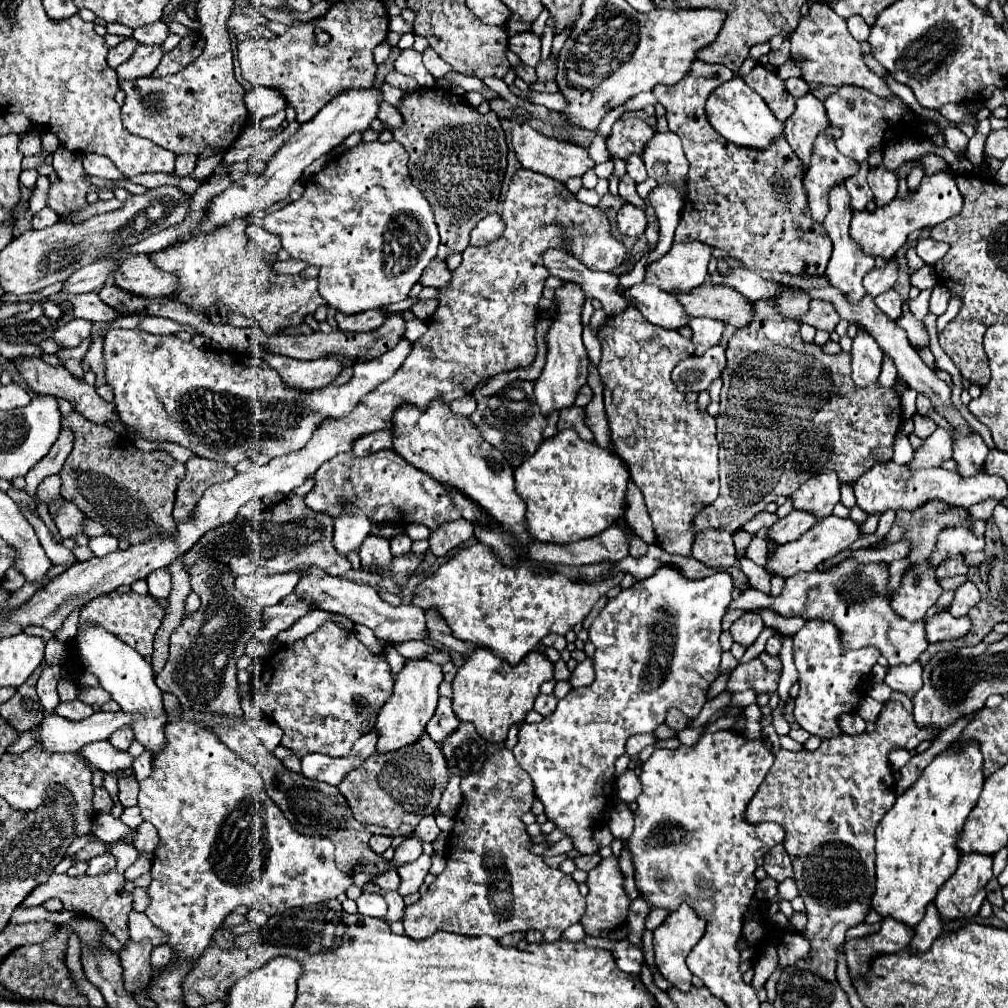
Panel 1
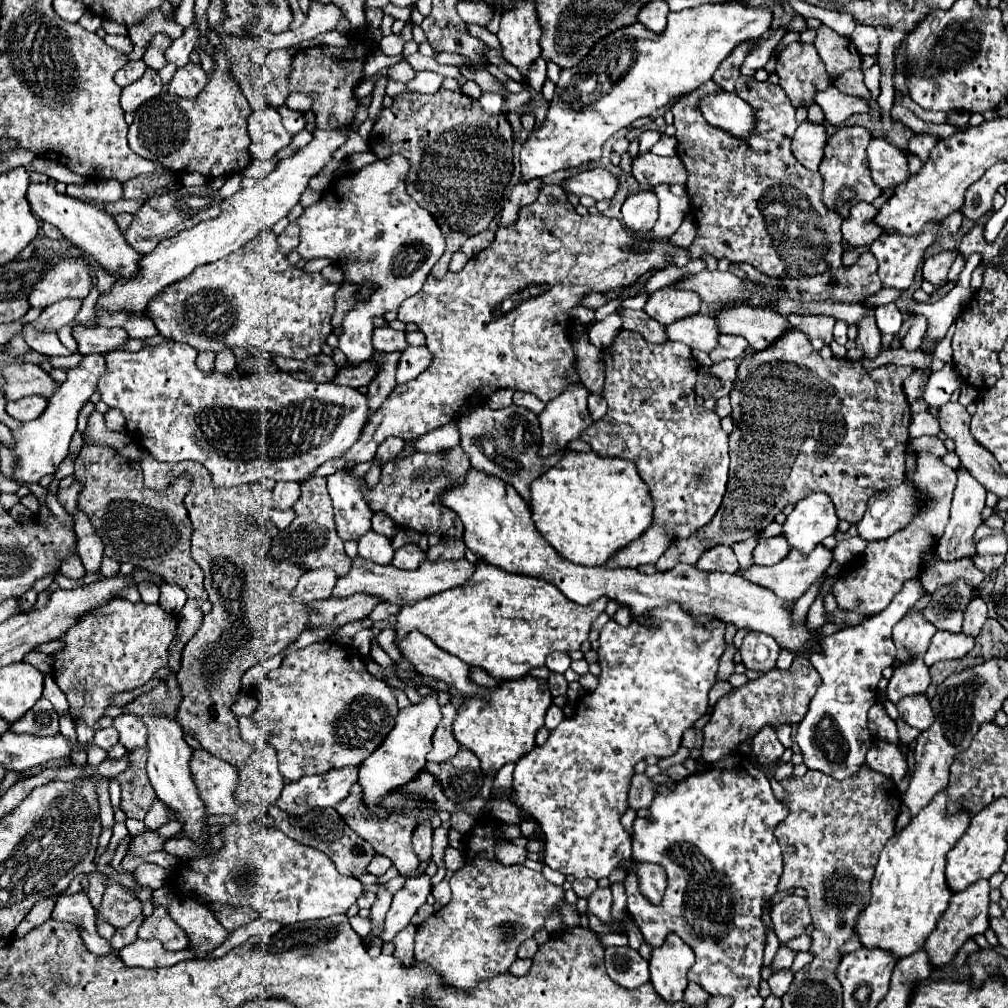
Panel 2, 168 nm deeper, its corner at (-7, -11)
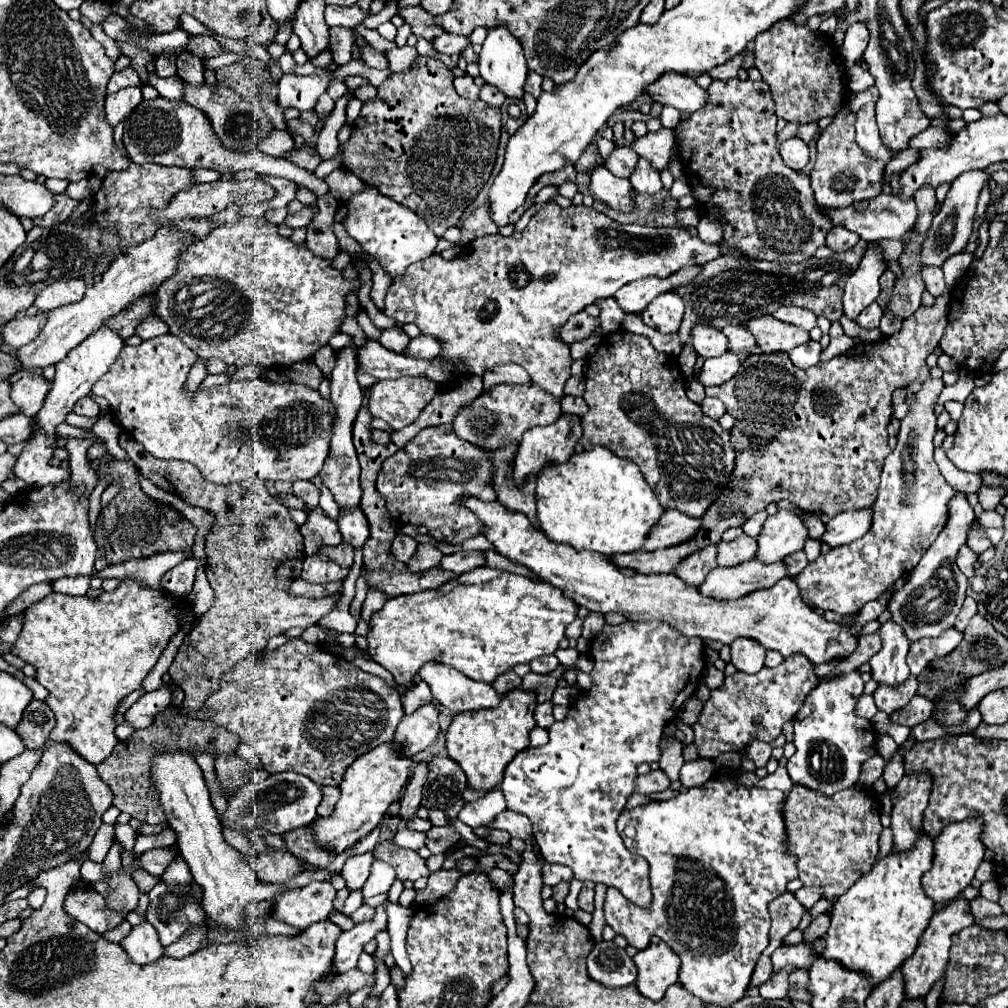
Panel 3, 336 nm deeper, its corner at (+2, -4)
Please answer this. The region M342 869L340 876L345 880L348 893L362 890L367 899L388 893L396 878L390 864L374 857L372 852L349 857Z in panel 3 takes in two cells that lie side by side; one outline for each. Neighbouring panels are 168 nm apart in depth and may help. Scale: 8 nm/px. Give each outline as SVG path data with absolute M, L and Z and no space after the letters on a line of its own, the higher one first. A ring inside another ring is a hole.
M366 852L348 858L340 872L340 876L345 880L348 893L355 890L362 890L367 877L369 877L371 864L373 864L374 854Z
M374 857L369 877L367 877L367 881L362 888L363 897L368 899L384 894L384 892L388 893L391 885L395 882L395 878L396 873L390 864Z

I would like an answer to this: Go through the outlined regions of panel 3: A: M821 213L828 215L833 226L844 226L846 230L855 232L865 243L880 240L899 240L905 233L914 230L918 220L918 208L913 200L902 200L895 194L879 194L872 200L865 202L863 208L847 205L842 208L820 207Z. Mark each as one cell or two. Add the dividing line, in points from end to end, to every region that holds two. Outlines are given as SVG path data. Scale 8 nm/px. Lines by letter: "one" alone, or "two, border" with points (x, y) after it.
A: one

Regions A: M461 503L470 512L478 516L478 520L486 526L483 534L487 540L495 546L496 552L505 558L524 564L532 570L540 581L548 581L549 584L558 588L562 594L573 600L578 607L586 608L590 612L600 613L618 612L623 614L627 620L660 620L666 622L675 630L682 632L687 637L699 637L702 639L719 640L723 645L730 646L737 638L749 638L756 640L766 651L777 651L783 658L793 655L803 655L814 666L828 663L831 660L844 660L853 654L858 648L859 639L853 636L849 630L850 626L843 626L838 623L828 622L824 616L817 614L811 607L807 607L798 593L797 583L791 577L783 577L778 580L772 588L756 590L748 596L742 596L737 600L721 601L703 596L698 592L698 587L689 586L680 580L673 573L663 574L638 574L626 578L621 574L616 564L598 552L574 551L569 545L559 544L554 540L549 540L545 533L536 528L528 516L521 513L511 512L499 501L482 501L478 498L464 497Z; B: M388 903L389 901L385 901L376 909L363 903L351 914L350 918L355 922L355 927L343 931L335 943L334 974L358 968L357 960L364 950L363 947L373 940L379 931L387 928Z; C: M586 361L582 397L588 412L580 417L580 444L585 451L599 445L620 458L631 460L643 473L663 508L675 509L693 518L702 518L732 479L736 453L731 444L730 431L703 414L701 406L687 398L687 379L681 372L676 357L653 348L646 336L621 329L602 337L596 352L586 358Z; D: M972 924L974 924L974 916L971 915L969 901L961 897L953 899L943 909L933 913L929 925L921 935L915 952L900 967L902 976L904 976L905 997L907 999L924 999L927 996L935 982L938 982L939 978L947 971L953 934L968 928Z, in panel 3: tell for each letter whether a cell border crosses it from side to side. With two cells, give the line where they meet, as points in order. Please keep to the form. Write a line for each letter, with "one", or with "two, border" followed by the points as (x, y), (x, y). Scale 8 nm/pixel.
A: one
B: two, border (375, 909), (373, 916), (369, 920), (355, 924)
C: one
D: one

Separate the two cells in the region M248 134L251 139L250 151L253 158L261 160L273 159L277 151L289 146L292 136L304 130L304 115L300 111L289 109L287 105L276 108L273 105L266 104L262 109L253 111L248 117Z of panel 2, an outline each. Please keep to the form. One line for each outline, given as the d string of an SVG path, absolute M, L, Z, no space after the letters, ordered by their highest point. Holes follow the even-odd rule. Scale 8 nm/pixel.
M266 104L262 109L253 111L247 123L253 158L273 159L277 151L291 143L292 135L284 128L282 116L273 105Z
M287 105L279 107L278 112L282 116L284 128L286 128L286 131L288 131L290 135L294 136L296 133L304 130L305 120L303 113L296 110L293 111L293 109L289 109Z

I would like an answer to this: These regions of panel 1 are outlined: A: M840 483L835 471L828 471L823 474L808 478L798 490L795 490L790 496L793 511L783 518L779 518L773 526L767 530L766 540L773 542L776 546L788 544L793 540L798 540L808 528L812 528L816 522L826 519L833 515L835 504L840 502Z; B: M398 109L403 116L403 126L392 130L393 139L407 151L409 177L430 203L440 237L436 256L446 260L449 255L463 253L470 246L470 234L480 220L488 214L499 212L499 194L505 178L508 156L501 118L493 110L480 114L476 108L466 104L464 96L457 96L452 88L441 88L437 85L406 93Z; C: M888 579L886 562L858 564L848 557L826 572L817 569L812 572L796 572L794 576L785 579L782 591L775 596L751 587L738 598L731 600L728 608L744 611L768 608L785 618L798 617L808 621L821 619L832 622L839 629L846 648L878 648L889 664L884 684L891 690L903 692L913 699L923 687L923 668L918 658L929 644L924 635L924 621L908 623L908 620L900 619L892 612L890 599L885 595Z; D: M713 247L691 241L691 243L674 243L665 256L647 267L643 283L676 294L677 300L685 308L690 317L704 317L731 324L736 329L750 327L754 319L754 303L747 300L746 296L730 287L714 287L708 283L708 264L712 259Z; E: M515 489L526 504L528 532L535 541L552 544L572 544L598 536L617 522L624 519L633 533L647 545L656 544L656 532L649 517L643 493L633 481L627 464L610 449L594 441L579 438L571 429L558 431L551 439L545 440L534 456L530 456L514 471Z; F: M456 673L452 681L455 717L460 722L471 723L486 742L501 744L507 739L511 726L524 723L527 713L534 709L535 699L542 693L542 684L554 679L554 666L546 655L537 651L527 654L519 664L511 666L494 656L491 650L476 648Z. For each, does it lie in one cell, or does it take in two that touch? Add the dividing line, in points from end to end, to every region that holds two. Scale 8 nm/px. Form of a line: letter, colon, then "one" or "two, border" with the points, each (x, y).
A: two, border (793, 510), (807, 511), (817, 521)
B: one
C: two, border (917, 661), (908, 665), (899, 664), (889, 667)
D: two, border (706, 282), (685, 294), (676, 294)
E: two, border (629, 479), (626, 489), (627, 505), (624, 519)
F: one

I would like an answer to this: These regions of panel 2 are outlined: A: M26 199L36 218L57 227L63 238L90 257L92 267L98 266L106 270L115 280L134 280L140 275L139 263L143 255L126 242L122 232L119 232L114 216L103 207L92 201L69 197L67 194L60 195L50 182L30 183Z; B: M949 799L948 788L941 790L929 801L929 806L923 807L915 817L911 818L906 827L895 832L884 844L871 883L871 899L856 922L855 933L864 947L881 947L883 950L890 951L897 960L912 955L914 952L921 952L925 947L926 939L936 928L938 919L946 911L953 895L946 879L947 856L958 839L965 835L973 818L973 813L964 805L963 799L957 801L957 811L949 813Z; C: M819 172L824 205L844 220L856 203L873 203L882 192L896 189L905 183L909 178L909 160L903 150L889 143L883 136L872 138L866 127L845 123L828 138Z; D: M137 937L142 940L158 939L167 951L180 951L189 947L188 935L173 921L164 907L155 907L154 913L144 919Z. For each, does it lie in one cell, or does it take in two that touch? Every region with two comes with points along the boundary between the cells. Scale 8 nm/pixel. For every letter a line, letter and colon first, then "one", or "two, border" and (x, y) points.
A: one
B: one
C: two, border (872, 138), (867, 144), (866, 159), (870, 176), (881, 192)
D: one

